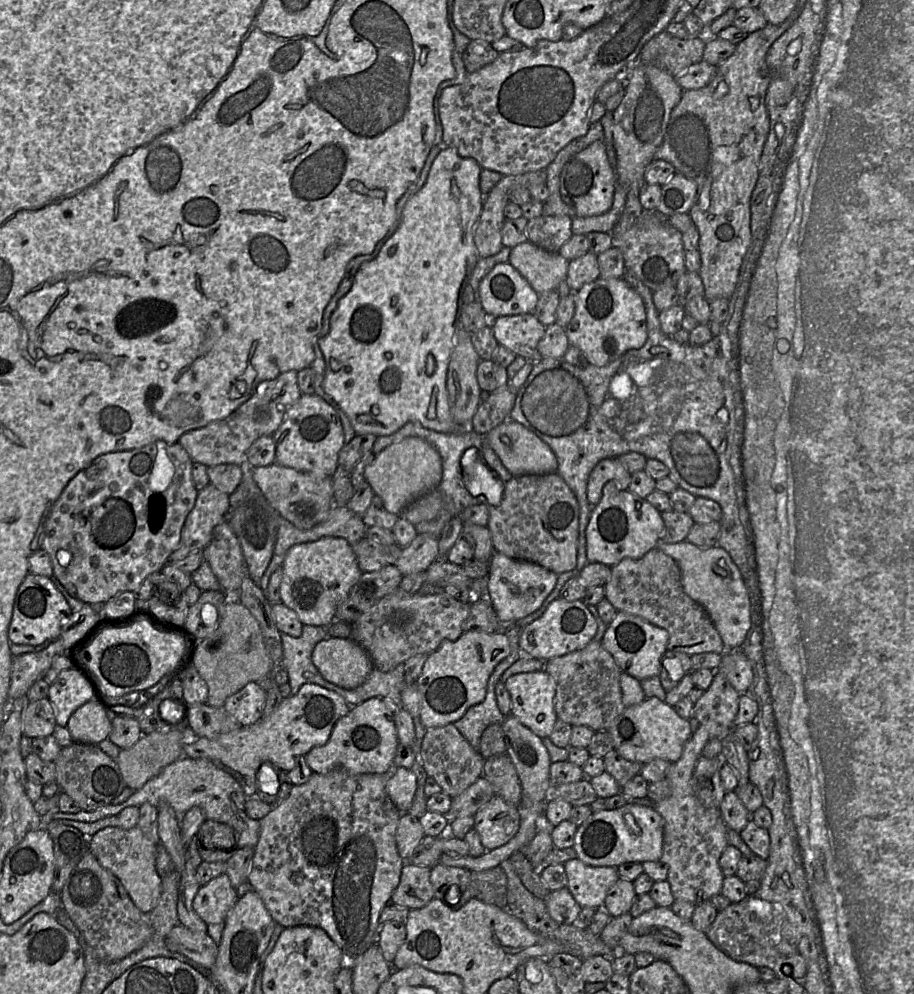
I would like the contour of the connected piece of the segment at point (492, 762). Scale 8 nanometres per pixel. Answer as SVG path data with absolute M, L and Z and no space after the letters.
M506 753L485 759L483 776L492 784L495 796L518 806L521 801L521 785L516 769Z

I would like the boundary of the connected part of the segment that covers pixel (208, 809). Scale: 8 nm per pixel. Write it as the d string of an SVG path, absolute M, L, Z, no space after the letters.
M186 757L166 766L158 775L148 780L142 788L136 790L120 805L107 805L91 812L82 810L77 813L56 812L53 814L53 820L68 819L80 822L96 822L109 816L117 816L127 807L139 808L144 803L157 807L159 802L168 803L177 816L183 816L189 809L197 806L203 810L205 820L225 823L233 828L234 835L236 835L236 845L233 846L233 849L255 848L260 834L260 821L251 819L246 814L246 800L247 797L240 784L212 761Z

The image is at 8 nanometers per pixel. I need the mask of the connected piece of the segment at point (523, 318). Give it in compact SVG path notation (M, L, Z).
M530 313L497 317L493 334L499 345L535 364L542 359L538 344L545 330L546 327Z

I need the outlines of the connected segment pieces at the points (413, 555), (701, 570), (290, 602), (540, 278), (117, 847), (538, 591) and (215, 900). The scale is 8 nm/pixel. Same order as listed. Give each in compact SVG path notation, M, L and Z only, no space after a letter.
M423 533L402 548L395 566L403 576L423 573L434 561L439 558L438 536Z
M688 541L660 542L657 547L677 563L683 590L706 610L726 650L741 650L751 626L750 602L741 573L729 553L718 545L700 548Z
M322 537L316 541L295 544L282 562L280 600L292 609L302 624L328 627L338 605L363 573L351 545L340 537Z
M529 241L511 249L509 263L519 271L538 295L557 290L559 283L567 277L569 265L569 261L559 253L549 253Z
M136 826L125 830L106 827L90 837L90 851L99 864L116 876L135 906L143 913L150 913L158 904L162 877L156 870L156 844Z
M494 552L489 562L485 597L491 603L501 624L514 624L541 606L554 588L557 575L536 563L515 560Z
M223 873L200 886L193 901L193 909L206 924L225 923L237 899L236 889Z

